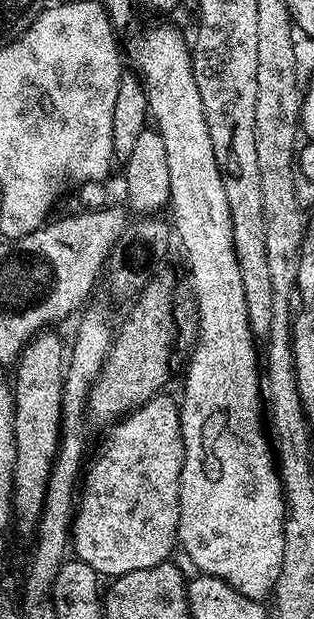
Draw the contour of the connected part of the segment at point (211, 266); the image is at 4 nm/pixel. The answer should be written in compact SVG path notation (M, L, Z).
M160 22L134 35L128 48L126 44L126 54L132 57L131 69L144 84L151 121L166 147L166 161L170 167L170 222L175 237L176 234L180 237L180 246L188 261L192 294L196 297L196 318L200 321L196 330L196 347L184 374L184 399L181 397L178 402L184 441L176 533L178 546L181 551L184 549L185 556L197 566L195 569L199 573L226 580L226 584L242 592L242 596L264 600L267 594L269 597L273 593L282 568L284 489L274 446L266 433L266 414L262 409L262 358L256 355L258 338L252 333L246 316L238 256L234 256L226 188L222 184L222 172L218 172L218 160L214 160L214 146L210 144L210 128L206 128L202 96L198 96L198 84L194 84L190 42L184 39L178 27Z

